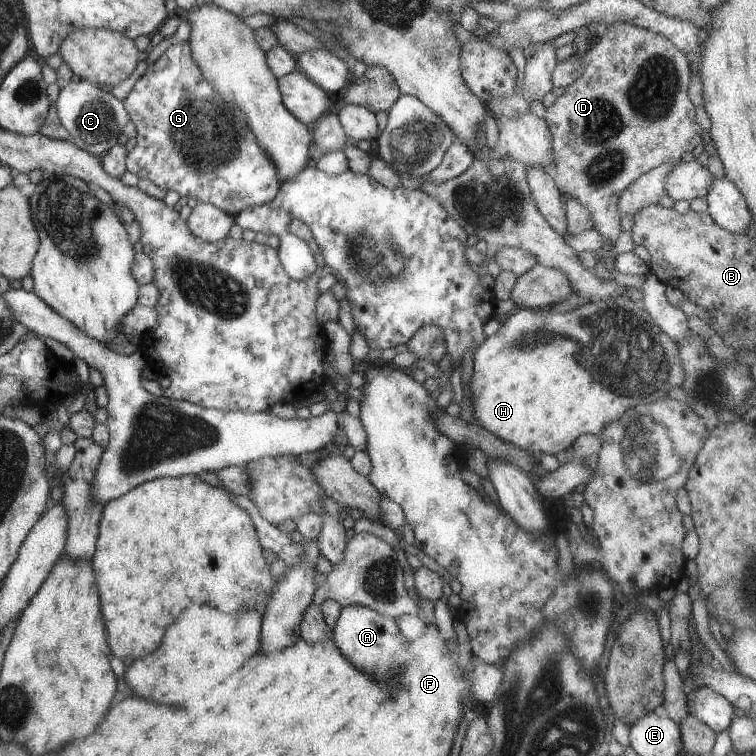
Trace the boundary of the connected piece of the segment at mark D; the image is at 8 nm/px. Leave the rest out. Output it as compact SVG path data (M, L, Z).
M625 22L607 25L608 34L593 40L582 57L585 67L582 76L565 88L556 102L546 109L546 122L553 136L554 162L552 175L562 195L582 202L594 218L596 229L614 248L620 235L618 200L622 192L661 164L680 163L682 154L694 152L702 142L702 128L696 121L694 104L688 97L690 61L663 34L644 30Z

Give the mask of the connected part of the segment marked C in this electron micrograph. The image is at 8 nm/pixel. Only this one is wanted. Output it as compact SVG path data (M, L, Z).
M79 79L78 82L70 81L61 85L55 103L60 122L70 132L71 141L78 148L100 158L112 146L116 146L126 139L123 129L129 120L129 114L126 112L123 102L92 82Z

